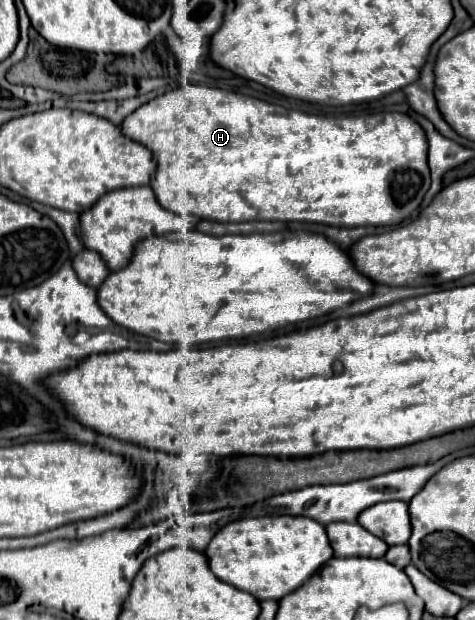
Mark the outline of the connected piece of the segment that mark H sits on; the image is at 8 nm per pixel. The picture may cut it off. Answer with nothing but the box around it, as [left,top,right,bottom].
[122,85,430,227]

